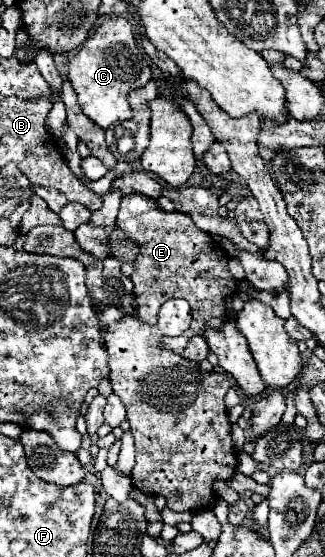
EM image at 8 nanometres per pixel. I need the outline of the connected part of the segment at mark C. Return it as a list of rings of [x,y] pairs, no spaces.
[[[111,17],[93,31],[93,35],[69,61],[67,77],[77,93],[83,113],[101,129],[107,129],[117,121],[131,119],[127,93],[135,87],[143,87],[151,79],[151,63],[143,49],[139,49],[131,23],[125,17]]]

